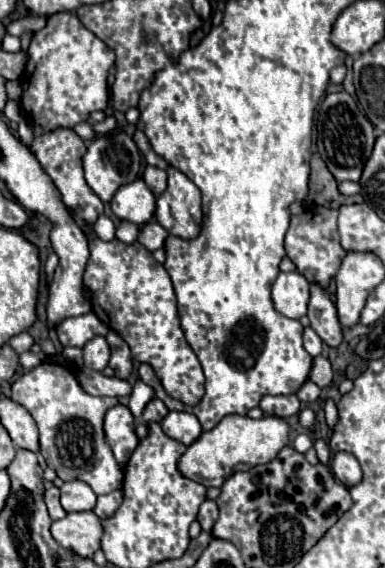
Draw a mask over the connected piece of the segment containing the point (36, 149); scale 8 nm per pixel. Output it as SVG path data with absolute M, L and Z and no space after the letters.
M59 127L59 129L53 129L49 133L43 133L43 135L37 135L33 137L31 145L29 145L31 153L37 157L37 161L41 163L41 167L45 169L45 173L51 177L53 185L57 187L57 191L61 193L61 201L67 205L67 209L83 219L87 225L93 225L99 215L103 213L103 203L101 199L89 189L89 185L85 183L83 179L83 167L81 167L81 157L83 153L87 151L83 139L73 131L73 129L65 129L65 127Z

